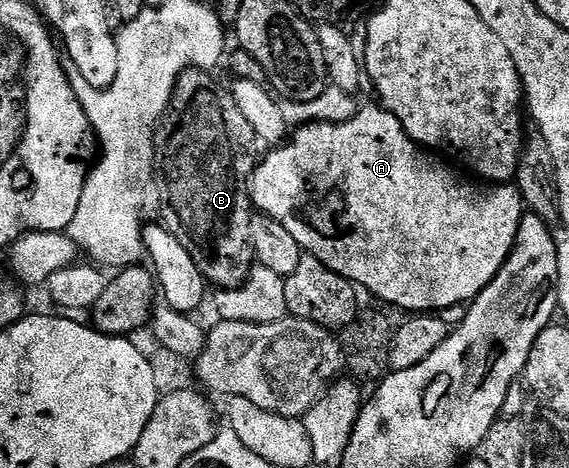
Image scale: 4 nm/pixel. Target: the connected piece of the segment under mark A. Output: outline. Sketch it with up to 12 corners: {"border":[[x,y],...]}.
{"border":[[383,105],[257,162],[253,208],[404,313],[471,304],[526,214]]}

